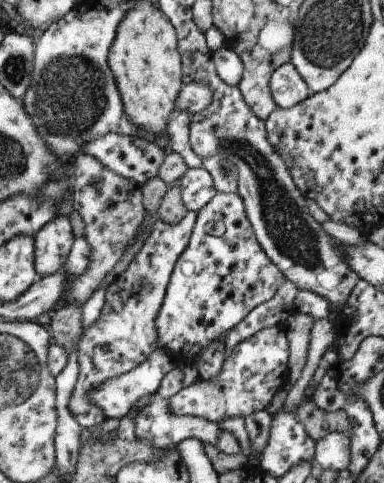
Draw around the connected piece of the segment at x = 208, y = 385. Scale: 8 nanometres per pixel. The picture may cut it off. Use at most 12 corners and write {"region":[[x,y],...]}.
{"region":[[283,325],[232,350],[216,378],[168,399],[220,423],[264,410],[289,367]]}

